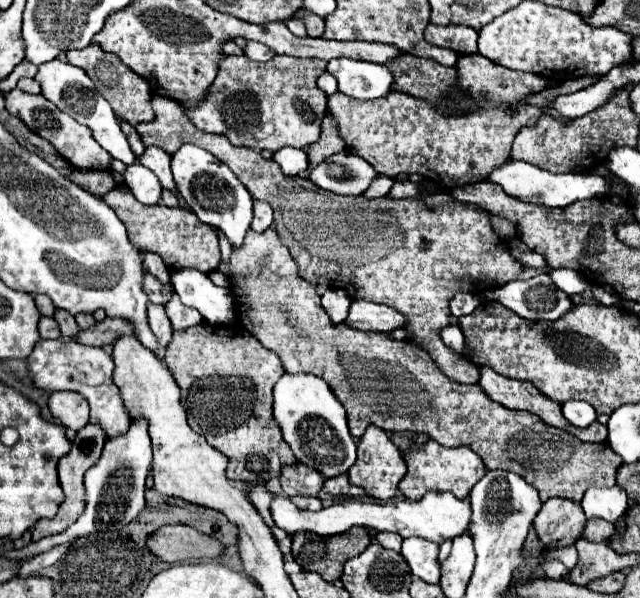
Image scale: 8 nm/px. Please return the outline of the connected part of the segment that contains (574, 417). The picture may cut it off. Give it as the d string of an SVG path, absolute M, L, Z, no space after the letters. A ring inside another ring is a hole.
M568 400L562 404L564 418L574 426L590 426L596 420L596 410L584 400Z

